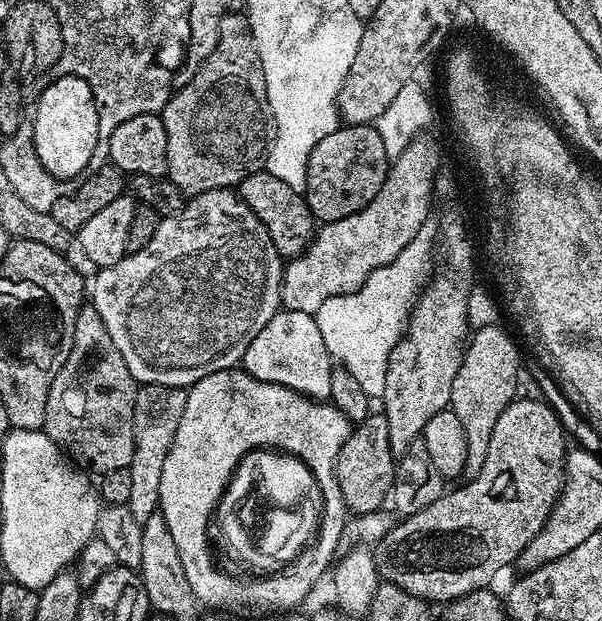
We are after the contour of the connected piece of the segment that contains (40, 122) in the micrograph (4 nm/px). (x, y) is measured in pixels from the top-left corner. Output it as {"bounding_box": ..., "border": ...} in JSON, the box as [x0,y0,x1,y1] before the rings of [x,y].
{"bounding_box":[31,76,98,181],"border":[[[59,76],[54,77],[39,96],[31,125],[37,156],[57,181],[78,179],[77,176],[88,169],[98,142],[98,111],[89,84],[83,78],[63,80]]]}

